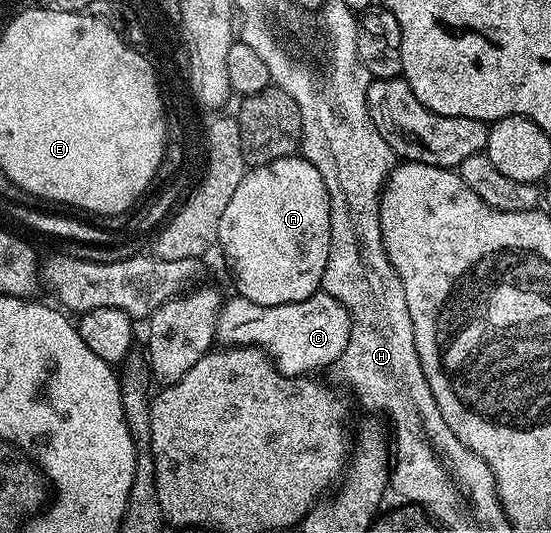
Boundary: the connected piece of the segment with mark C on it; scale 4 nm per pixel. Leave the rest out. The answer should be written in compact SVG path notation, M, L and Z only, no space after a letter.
M318 290L305 301L290 302L289 304L261 305L255 304L248 298L234 295L228 297L219 310L217 328L215 329L216 341L224 347L256 346L270 356L274 365L283 375L291 377L304 377L313 373L317 368L332 367L338 362L341 352L349 342L351 321L348 310L333 296Z

